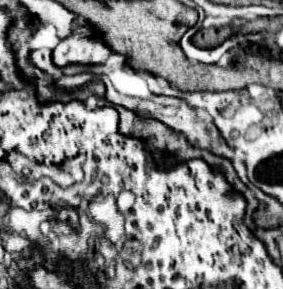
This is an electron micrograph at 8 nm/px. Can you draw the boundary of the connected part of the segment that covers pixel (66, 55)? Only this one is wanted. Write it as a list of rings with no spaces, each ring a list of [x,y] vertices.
[[[80,25],[70,37],[62,39],[52,51],[52,63],[56,67],[66,65],[102,65],[110,57],[110,49],[102,45],[102,37],[90,29],[90,25]]]

